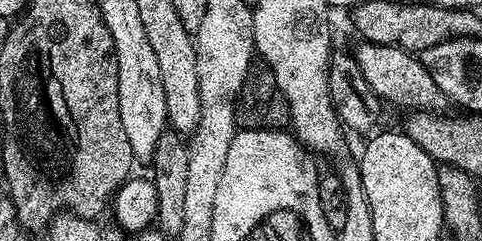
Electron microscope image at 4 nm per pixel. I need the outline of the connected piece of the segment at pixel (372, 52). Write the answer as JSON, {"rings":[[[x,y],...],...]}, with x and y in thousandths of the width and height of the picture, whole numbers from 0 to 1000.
{"rings":[[[772,170],[745,178],[732,203],[732,232],[741,278],[749,278],[749,311],[757,311],[757,344],[782,398],[788,423],[830,436],[836,461],[890,452],[919,461],[932,423],[915,361],[898,344],[898,311],[880,278],[876,249],[863,224],[846,220],[840,203],[826,203],[822,187],[784,187]]]}

